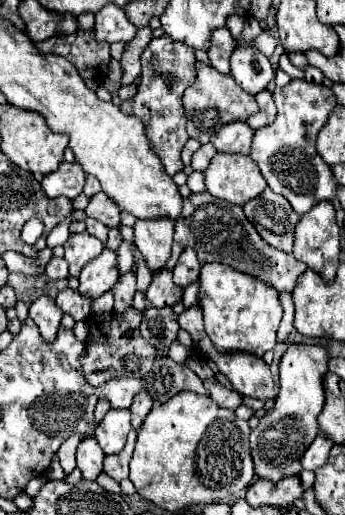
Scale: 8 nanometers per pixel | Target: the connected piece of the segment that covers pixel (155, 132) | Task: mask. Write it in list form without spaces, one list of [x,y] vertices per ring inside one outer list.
[[[169,36],[153,38],[145,52],[141,54],[141,84],[137,94],[131,100],[125,100],[121,104],[121,110],[125,114],[137,116],[143,120],[149,142],[155,150],[155,154],[161,158],[165,172],[169,176],[177,174],[183,170],[181,162],[181,150],[185,142],[189,140],[189,134],[185,132],[185,114],[181,106],[183,92],[195,82],[197,70],[195,70],[195,50],[189,48],[187,44],[175,42]]]

